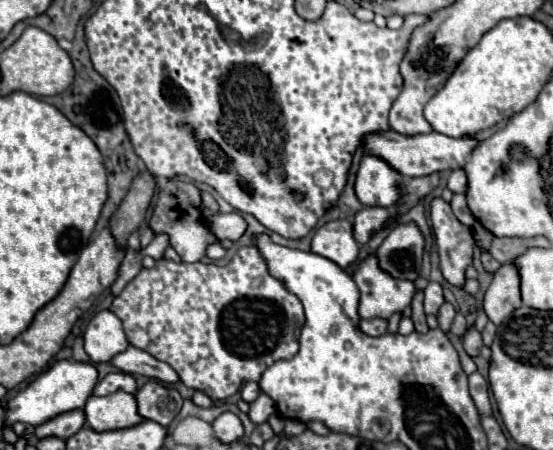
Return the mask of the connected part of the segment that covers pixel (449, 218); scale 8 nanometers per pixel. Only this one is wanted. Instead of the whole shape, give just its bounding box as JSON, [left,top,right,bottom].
[430,197,474,287]

